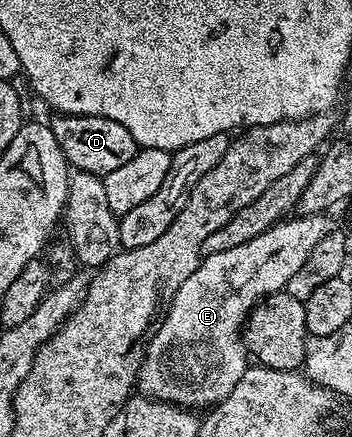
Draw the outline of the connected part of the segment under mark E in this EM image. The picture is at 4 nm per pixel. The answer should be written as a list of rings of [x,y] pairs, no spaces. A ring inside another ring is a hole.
[[[329,213],[290,216],[244,244],[207,253],[196,272],[180,284],[180,292],[149,335],[137,389],[145,397],[187,408],[213,408],[224,401],[240,384],[248,365],[242,340],[246,315],[269,294],[285,291],[288,280],[308,260],[312,248],[335,230],[336,222],[330,217]]]

